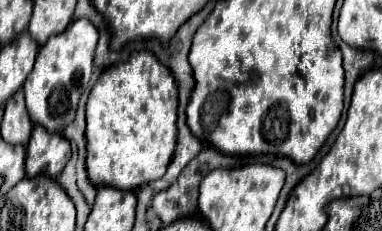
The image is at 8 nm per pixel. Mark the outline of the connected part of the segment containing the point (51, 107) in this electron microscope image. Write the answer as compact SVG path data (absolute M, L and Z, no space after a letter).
M86 18L74 20L62 34L52 36L38 52L34 70L24 82L26 108L32 120L48 132L62 132L72 120L80 100L80 92L88 86L94 62L98 30Z

